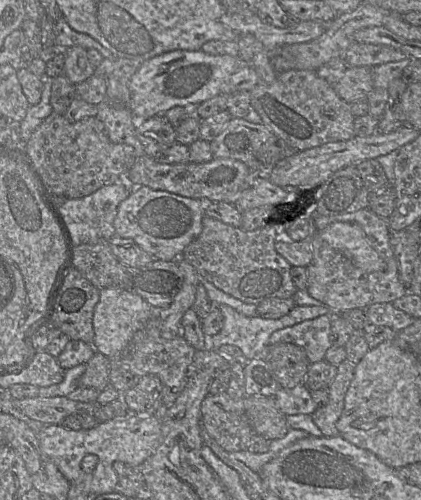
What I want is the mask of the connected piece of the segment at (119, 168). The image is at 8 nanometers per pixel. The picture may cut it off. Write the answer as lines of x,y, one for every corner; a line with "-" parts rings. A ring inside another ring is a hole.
54,111
21,148
30,158
42,186
66,198
88,196
108,183
124,179
137,157
132,146
111,142
96,116
70,122

